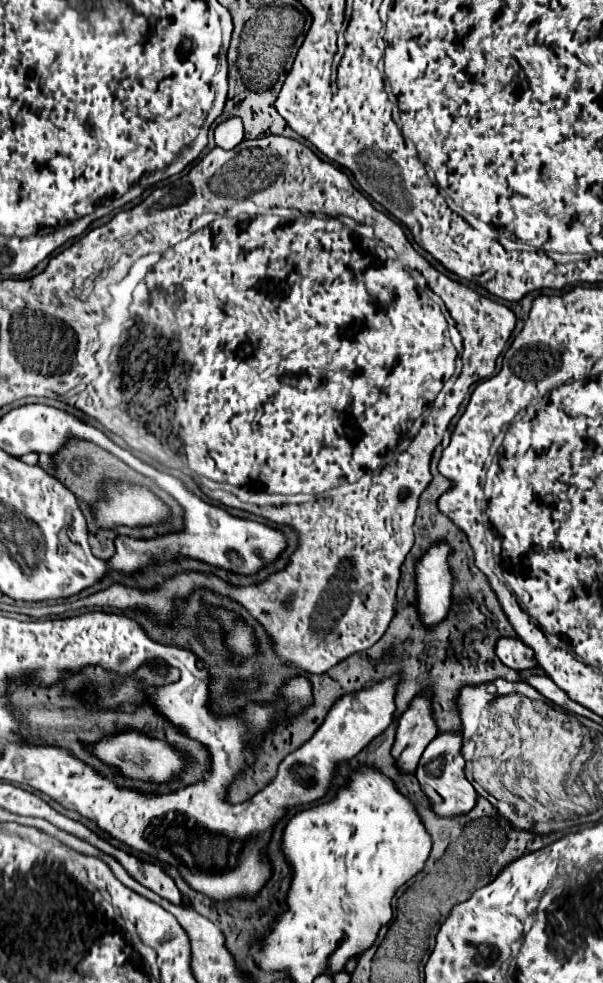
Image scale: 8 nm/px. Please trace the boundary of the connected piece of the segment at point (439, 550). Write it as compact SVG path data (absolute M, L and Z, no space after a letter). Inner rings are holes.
M447 542L433 544L415 564L417 612L425 628L435 628L447 618L451 606L453 572L449 566L451 546Z

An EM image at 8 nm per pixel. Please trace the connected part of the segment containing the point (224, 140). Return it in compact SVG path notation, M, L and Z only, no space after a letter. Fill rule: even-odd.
M229 118L215 128L215 144L223 150L235 148L244 139L244 127L237 118Z

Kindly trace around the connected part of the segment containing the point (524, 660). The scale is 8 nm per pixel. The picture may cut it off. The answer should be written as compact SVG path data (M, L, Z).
M501 638L497 642L497 656L509 668L519 670L519 672L537 666L535 652L529 646L525 646L519 638Z

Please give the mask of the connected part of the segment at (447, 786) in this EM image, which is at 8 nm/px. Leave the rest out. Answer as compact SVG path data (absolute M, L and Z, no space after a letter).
M459 730L437 734L425 748L425 752L419 760L419 766L415 770L421 790L427 794L427 798L433 804L433 810L439 816L465 814L475 806L475 800L477 800L475 788L471 786L471 782L465 776L465 760L461 754L461 746L463 746L463 734Z

